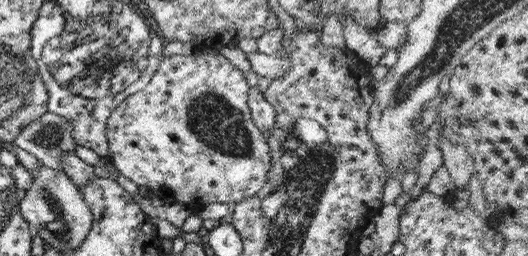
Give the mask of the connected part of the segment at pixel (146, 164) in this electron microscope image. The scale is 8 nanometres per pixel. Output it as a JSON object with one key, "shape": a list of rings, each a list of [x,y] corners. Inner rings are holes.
{"shape":[[[200,48],[196,53],[189,55],[171,55],[164,57],[151,75],[151,80],[139,92],[127,96],[107,118],[105,136],[108,144],[107,160],[122,174],[129,178],[136,186],[145,186],[148,193],[159,190],[161,196],[167,196],[167,200],[175,200],[193,209],[201,208],[204,204],[221,203],[232,206],[236,202],[253,196],[266,182],[267,171],[271,164],[270,152],[266,143],[266,136],[252,123],[247,108],[248,90],[244,74],[237,67],[231,65],[223,55],[217,53],[204,53]]]}

